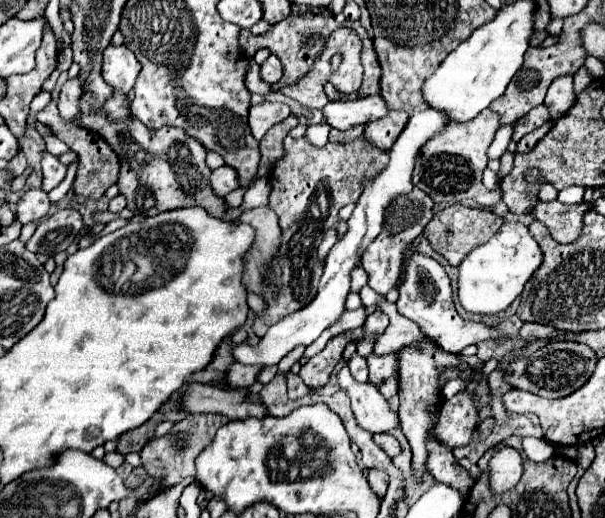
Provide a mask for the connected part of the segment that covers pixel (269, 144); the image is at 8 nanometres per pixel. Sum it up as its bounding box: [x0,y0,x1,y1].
[258,115,298,178]

